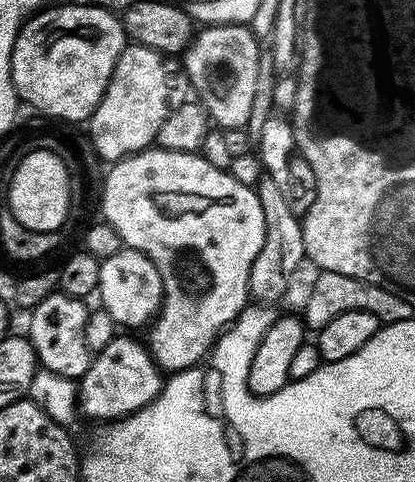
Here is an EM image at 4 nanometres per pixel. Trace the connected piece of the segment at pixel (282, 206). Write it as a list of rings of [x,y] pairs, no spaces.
[[[268,175],[259,180],[256,191],[261,201],[262,212],[265,213],[265,244],[250,267],[248,292],[261,305],[272,305],[287,291],[289,281],[299,263],[306,258],[304,253],[303,226],[300,218],[289,207],[285,197],[277,187],[277,183]]]

